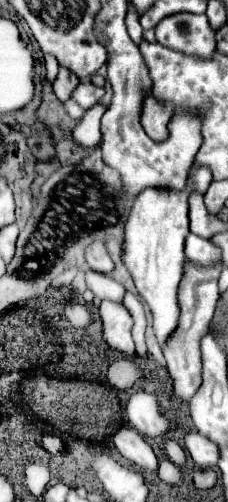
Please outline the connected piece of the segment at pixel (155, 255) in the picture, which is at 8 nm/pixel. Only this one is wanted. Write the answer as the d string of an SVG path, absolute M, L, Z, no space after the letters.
M192 168L192 178L184 192L164 192L164 190L144 190L136 196L130 216L124 224L122 242L122 264L128 268L138 294L150 306L154 316L154 334L164 346L178 328L180 306L178 306L178 286L184 270L184 240L188 236L188 192L192 188L206 192L212 182L208 168Z

